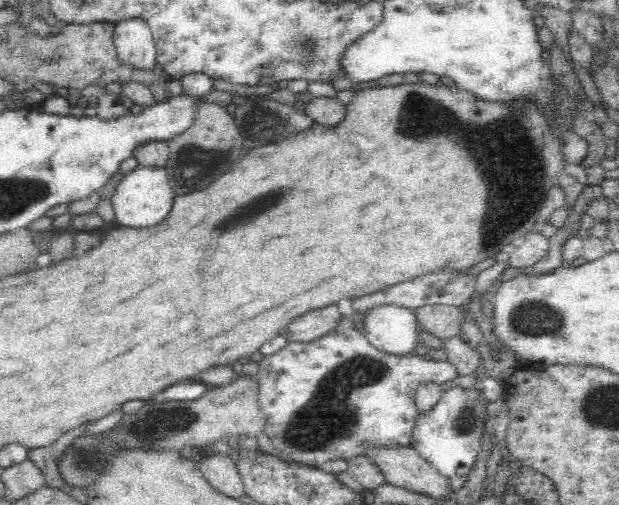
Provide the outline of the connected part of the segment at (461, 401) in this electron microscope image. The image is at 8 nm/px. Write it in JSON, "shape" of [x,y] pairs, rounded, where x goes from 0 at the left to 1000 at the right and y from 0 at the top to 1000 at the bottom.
{"shape":[[[732,758],[727,770],[714,774],[711,790],[698,810],[685,818],[675,814],[662,885],[693,913],[717,945],[730,949],[754,943],[764,929],[780,879],[788,830],[785,804],[790,798],[775,760],[763,770],[746,770]]]}

